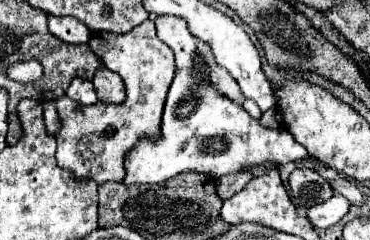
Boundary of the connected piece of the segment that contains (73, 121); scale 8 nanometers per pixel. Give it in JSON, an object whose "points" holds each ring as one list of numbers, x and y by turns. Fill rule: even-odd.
{"points":[[152,20,142,22,124,36,94,32,90,38,90,48,100,56,108,70,122,76,128,96,126,102,118,106,104,102,98,102,94,106,80,106,74,104,68,96,58,98,54,102,60,118,60,132,56,134,56,160,60,168,72,172,72,176,78,180,94,180,96,184,120,182,124,176,124,154,136,144,142,134,158,136,162,108,174,78,174,52,158,40],[84,136,96,136,102,140,100,152,94,154,94,160,84,160,78,150,78,142]]}

